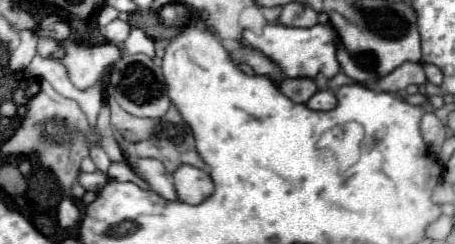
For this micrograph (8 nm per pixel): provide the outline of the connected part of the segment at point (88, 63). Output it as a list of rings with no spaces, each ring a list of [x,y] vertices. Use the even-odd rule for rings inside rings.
[[[39,37],[37,53],[43,59],[59,61],[65,67],[71,83],[77,89],[85,89],[91,87],[105,73],[107,67],[121,59],[123,47],[113,41],[79,43],[77,39],[57,41],[53,37]],[[57,51],[63,51],[63,55],[53,57]]]

